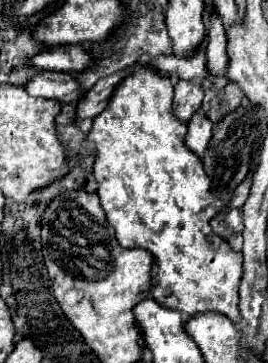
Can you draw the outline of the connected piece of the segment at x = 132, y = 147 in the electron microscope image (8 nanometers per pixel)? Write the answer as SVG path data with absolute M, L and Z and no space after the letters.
M134 65L134 71L130 75L126 75L118 83L118 87L114 89L114 93L112 93L112 97L108 101L108 107L100 115L94 117L92 129L86 135L86 141L92 141L96 145L96 161L94 161L94 171L92 173L94 173L94 179L98 183L100 205L106 211L106 217L108 217L110 225L116 229L118 243L122 243L122 245L138 245L138 247L144 247L146 251L152 253L152 257L154 257L154 265L152 265L152 271L150 271L150 275L152 275L152 297L160 305L164 305L168 309L174 309L174 311L180 311L184 315L216 311L216 313L226 315L232 323L238 323L240 321L238 285L240 285L240 275L242 275L242 255L232 251L228 247L228 243L224 239L220 239L208 225L210 219L222 209L222 203L220 203L220 199L212 199L212 195L210 195L210 177L204 173L202 161L192 151L188 151L188 147L182 143L182 139L186 135L186 125L182 125L182 121L176 121L172 111L170 111L172 95L174 95L174 85L170 83L170 77L166 73L160 73L154 67L150 67L150 65Z

